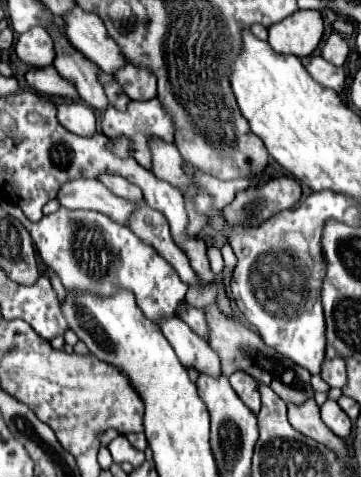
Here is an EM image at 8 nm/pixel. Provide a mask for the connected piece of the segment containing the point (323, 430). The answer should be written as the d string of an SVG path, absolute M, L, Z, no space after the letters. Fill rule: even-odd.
M315 399L303 401L301 405L293 405L287 403L287 415L289 415L289 423L299 429L299 433L303 433L305 437L311 437L319 443L325 443L327 447L331 447L341 461L345 461L345 441L339 439L319 417L319 405L315 403Z

